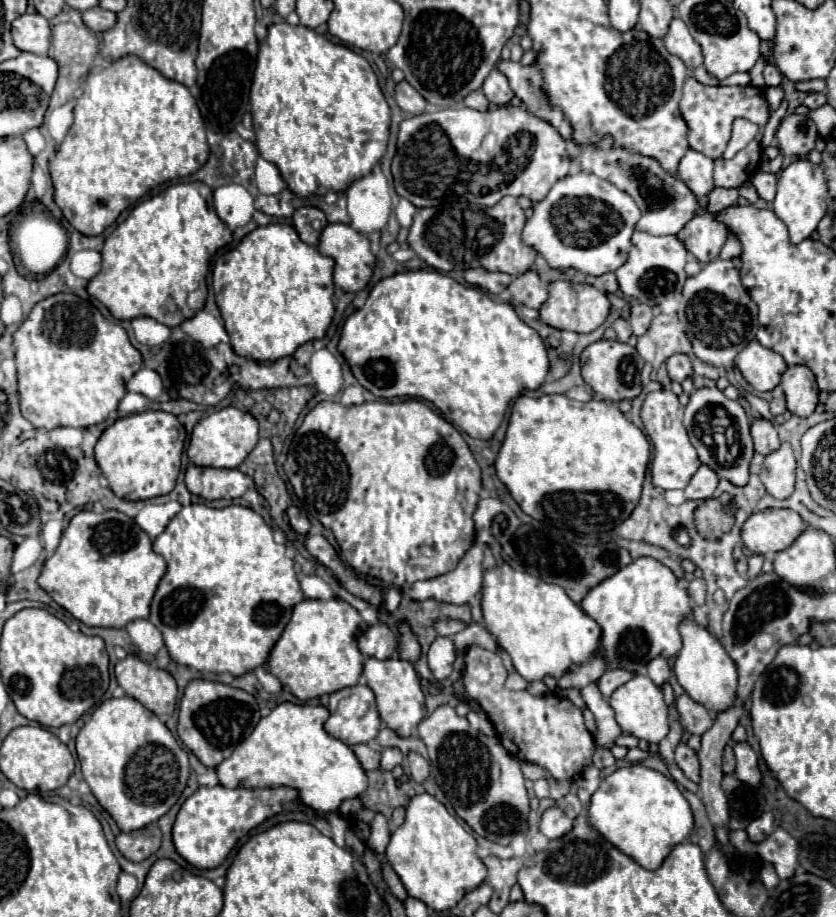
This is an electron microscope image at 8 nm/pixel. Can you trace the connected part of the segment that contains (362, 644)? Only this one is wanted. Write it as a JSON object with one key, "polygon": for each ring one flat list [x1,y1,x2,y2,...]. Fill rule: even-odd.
{"polygon":[[383,622,369,626,359,636,357,642,359,642,359,650,363,654,377,658,377,660,387,660,397,652,397,638,395,638,393,630]]}

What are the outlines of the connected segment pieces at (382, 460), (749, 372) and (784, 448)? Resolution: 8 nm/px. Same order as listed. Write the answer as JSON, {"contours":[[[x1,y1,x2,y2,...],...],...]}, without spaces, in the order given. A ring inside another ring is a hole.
{"contours":[[[408,398,403,401,387,401,381,399,364,402,359,406,341,406,339,402,319,402,305,416,303,424,295,432,295,438,291,442,291,448,289,448,289,454,285,460,285,472,287,472,289,482,293,484,297,498,301,500,301,504,305,508,305,512,315,516,325,528,329,528,335,534,335,540,341,546,341,560,345,564,349,564,353,570,373,576,373,578,379,578,391,586,411,588,417,580,429,580,429,578,451,572,475,540,473,512,477,508,479,490,481,490,481,468,475,462,463,436,423,400]],[[757,340,749,342,737,354,735,366,741,370,743,378,749,382,749,386,757,392,773,390,779,384,781,374,787,368,785,360,777,352,761,346]],[[783,442,781,448,769,456,759,470,761,482,773,498,785,500,793,494,795,488,795,456,789,442]]]}

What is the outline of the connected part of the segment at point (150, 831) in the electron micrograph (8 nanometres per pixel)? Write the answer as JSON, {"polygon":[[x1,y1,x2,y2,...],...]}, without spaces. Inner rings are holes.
{"polygon":[[149,824,137,832,121,832,115,840,115,846,127,860,141,862,159,850,161,830,157,824]]}

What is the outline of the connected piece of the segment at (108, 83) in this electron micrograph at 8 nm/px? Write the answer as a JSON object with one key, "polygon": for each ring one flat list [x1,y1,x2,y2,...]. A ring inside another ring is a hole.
{"polygon":[[123,56,109,68,87,76,75,104,73,121,66,120,61,128,64,137,73,124,55,158,49,162,49,172,55,188,55,204,61,208,67,222,85,236,99,236,123,210,133,206,151,188,197,172,209,158,205,124,191,92,183,84,161,76,137,56]]}

